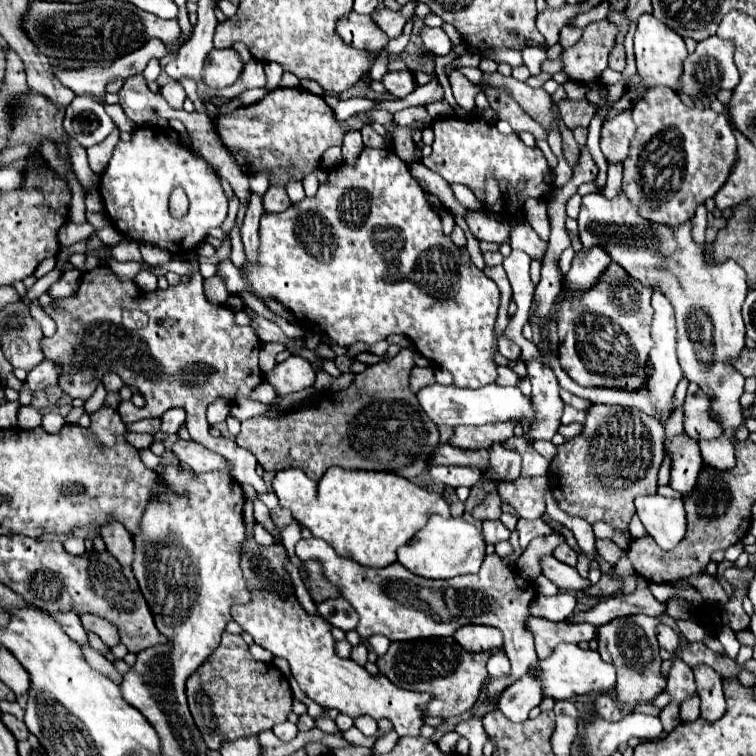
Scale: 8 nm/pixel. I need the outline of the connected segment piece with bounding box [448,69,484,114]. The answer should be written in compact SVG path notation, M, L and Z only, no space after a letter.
M453 69L448 75L448 80L456 102L464 108L468 114L472 114L475 108L475 96L482 92L482 86L472 84L457 69Z

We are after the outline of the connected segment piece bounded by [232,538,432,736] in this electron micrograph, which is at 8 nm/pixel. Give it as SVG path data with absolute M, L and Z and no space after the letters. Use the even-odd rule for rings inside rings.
M246 538L242 544L240 566L248 582L248 590L252 592L252 600L246 606L232 608L232 618L248 634L252 634L256 644L290 662L292 676L296 678L300 690L316 704L324 706L326 710L336 708L352 718L372 716L376 722L388 718L398 736L420 736L420 714L424 726L424 708L432 696L402 690L386 680L386 676L372 676L364 666L348 658L338 658L334 652L330 622L326 622L322 616L306 614L298 604L290 576L284 570L286 560L288 554L282 544L260 546L254 538Z

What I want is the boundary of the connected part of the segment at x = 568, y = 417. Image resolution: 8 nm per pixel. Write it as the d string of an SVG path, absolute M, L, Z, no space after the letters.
M564 406L564 416L562 416L562 424L570 424L570 422L584 422L586 420L586 412L584 410L576 410L572 406Z

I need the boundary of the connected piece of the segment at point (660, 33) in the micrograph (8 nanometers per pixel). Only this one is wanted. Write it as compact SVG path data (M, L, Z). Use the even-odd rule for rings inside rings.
M644 14L638 20L636 26L636 34L634 34L634 54L636 54L636 66L638 66L638 76L640 76L640 84L644 88L656 88L656 86L666 86L672 88L680 100L690 108L694 108L692 98L686 96L680 90L680 76L682 76L682 62L688 56L686 44L682 40L682 36L678 36L674 30L670 30L666 24L660 24L660 20L656 20L652 14Z

